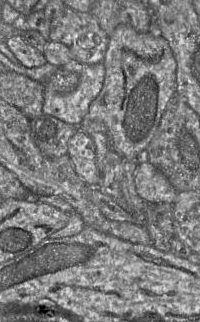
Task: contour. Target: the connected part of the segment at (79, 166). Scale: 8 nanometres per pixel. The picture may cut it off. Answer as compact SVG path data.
M79 129L68 142L68 155L77 175L88 185L100 187L102 173L96 164L96 146L93 139Z

